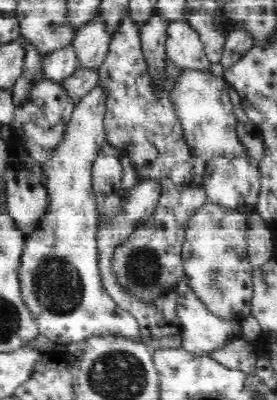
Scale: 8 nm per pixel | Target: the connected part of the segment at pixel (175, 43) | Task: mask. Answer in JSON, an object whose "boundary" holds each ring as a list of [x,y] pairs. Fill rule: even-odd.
{"boundary":[[[182,17],[169,23],[166,50],[168,62],[182,71],[210,72],[211,62],[205,55],[199,34]]]}

